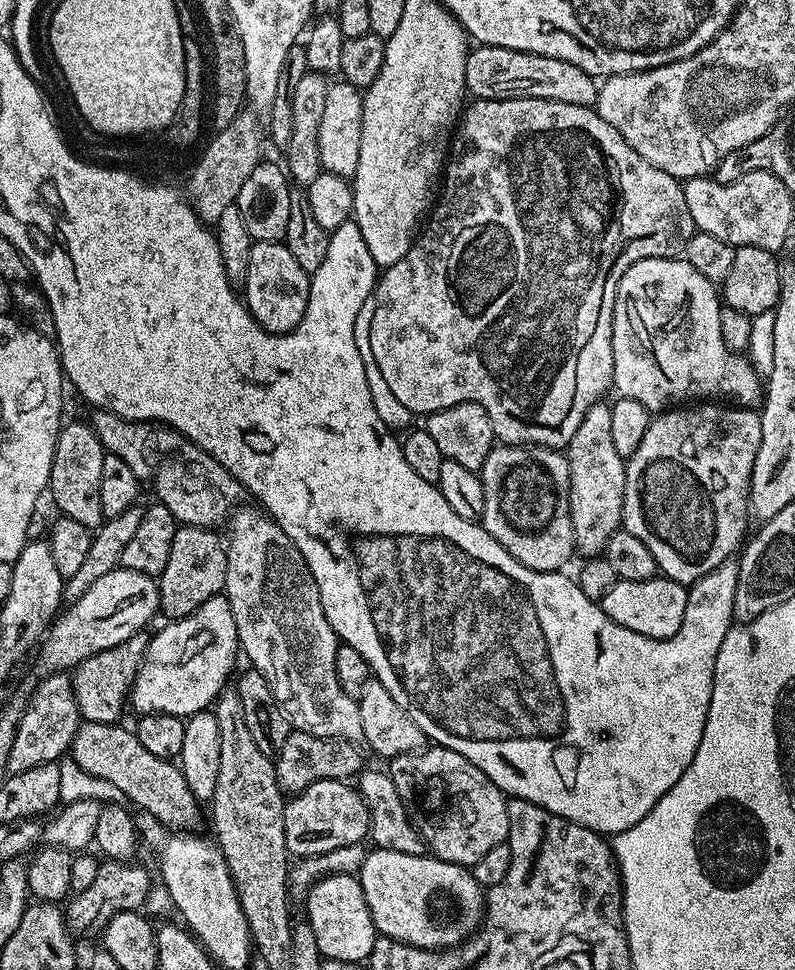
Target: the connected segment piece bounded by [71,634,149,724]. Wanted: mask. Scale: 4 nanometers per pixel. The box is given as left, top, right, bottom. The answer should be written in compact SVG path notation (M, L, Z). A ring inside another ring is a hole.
M144 634L126 638L126 642L94 654L79 665L78 670L71 673L76 705L85 721L114 724L121 719L120 715L123 714L124 708L126 712L126 697L131 693L140 663L144 661L148 641L149 637ZM84 688L88 688L88 696L84 696Z

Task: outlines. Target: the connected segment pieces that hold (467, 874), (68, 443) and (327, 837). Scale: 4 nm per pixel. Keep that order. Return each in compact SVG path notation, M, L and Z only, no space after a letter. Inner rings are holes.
M373 847L364 857L358 879L366 894L377 933L403 944L433 950L454 948L463 944L484 923L486 892L465 865L451 864L431 854L415 856L402 854L394 849Z
M91 423L68 424L61 427L56 439L56 449L52 459L52 469L48 479L48 488L52 500L57 504L59 515L74 518L82 522L89 530L95 530L104 523L106 517L102 510L102 462L105 458L104 447Z
M319 780L295 793L284 805L286 846L293 857L317 856L338 846L359 844L369 835L367 806L355 787L342 780Z

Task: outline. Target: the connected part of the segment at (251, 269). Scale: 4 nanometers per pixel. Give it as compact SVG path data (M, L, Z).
M257 240L250 250L250 264L246 266L242 281L242 299L248 305L248 313L267 332L292 332L306 314L309 283L309 273L304 272L302 266L298 266L294 254L290 254L285 244Z

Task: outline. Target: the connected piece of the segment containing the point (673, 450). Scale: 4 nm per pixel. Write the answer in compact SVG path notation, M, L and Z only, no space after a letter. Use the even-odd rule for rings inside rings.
M700 402L695 406L677 406L649 419L646 434L642 434L642 442L638 442L638 450L634 450L634 454L627 457L624 465L626 482L622 498L622 528L623 531L634 534L634 538L639 538L647 546L650 554L654 554L657 569L669 580L690 586L698 578L710 574L710 570L722 566L722 562L733 559L737 555L738 549L745 543L744 531L748 528L748 520L750 521L748 487L754 470L754 458L758 454L758 446L761 442L762 422L759 411L748 406L725 406L720 402Z

